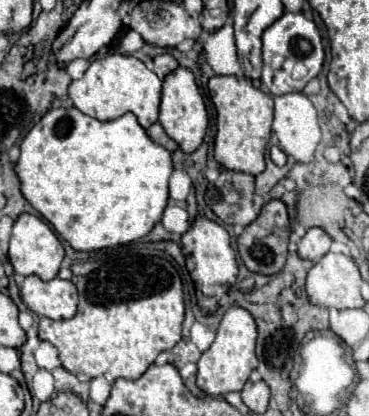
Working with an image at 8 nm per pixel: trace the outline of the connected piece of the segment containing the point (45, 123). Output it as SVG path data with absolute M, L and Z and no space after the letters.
M54 108L26 134L20 152L16 174L22 180L24 198L74 250L92 252L134 242L154 228L168 204L168 178L172 174L170 152L148 138L132 112L116 120L100 122L76 108Z

